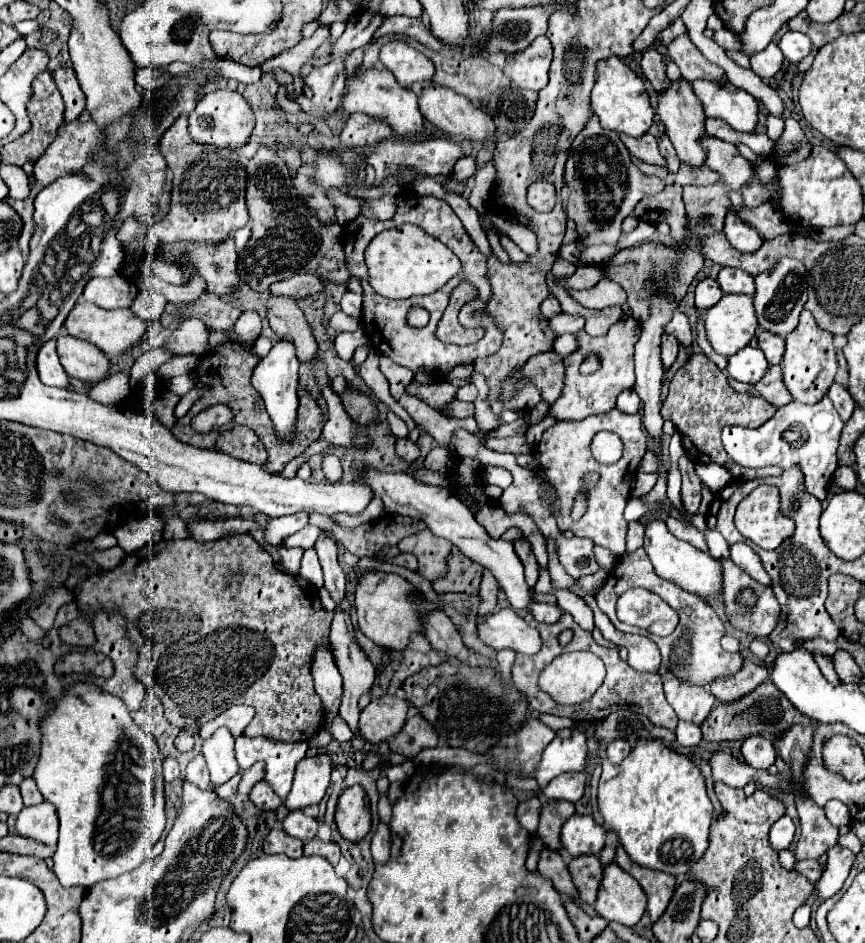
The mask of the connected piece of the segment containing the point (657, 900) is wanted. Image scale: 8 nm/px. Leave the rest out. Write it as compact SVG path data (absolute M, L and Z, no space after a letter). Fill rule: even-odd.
M622 846L616 848L616 858L614 860L622 870L626 870L632 878L638 880L638 884L642 886L642 890L648 896L646 912L650 916L650 922L656 922L666 912L666 908L672 900L672 894L676 890L676 878L670 876L670 874L664 874L664 872L648 870L648 868L642 868L642 866L634 864L628 858L628 854L624 852Z

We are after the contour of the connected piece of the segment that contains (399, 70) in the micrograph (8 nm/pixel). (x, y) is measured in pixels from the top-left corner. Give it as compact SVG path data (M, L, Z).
M390 42L382 46L380 62L404 88L412 88L412 84L430 84L436 74L434 64L406 42Z

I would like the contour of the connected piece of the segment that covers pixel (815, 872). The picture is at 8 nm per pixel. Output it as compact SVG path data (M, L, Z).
M804 860L804 862L796 862L794 870L800 872L800 874L804 874L812 884L818 882L818 878L822 876L822 868L820 868L818 860Z

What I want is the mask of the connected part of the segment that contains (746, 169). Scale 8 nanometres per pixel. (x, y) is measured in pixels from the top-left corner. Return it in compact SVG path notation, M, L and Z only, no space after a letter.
M704 134L704 140L700 140L700 144L704 144L706 152L704 164L710 170L718 172L730 190L740 192L740 188L752 180L752 164L738 152L734 144L710 134Z

